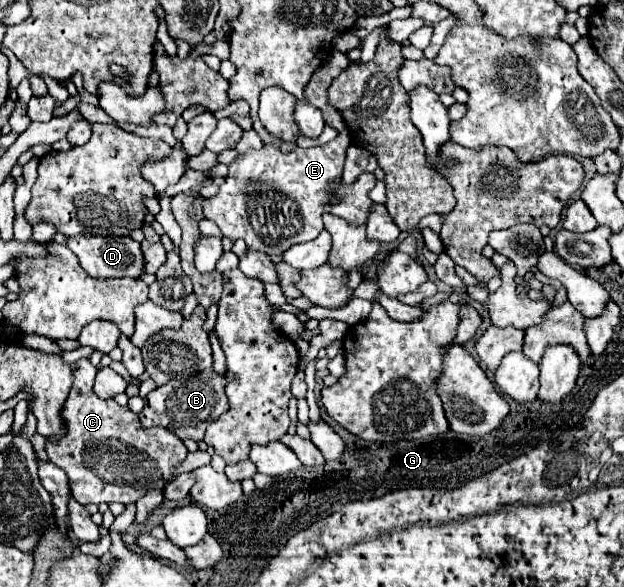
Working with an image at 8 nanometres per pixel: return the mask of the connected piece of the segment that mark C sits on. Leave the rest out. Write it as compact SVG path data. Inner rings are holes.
M81 358L73 366L73 390L65 400L61 418L65 422L65 434L61 440L45 440L47 458L55 466L67 472L69 488L79 504L99 502L137 502L151 488L163 488L173 476L171 456L175 454L175 468L185 460L185 444L163 428L145 430L139 422L139 414L127 406L119 406L115 400L103 400L93 392L93 380L97 368Z

